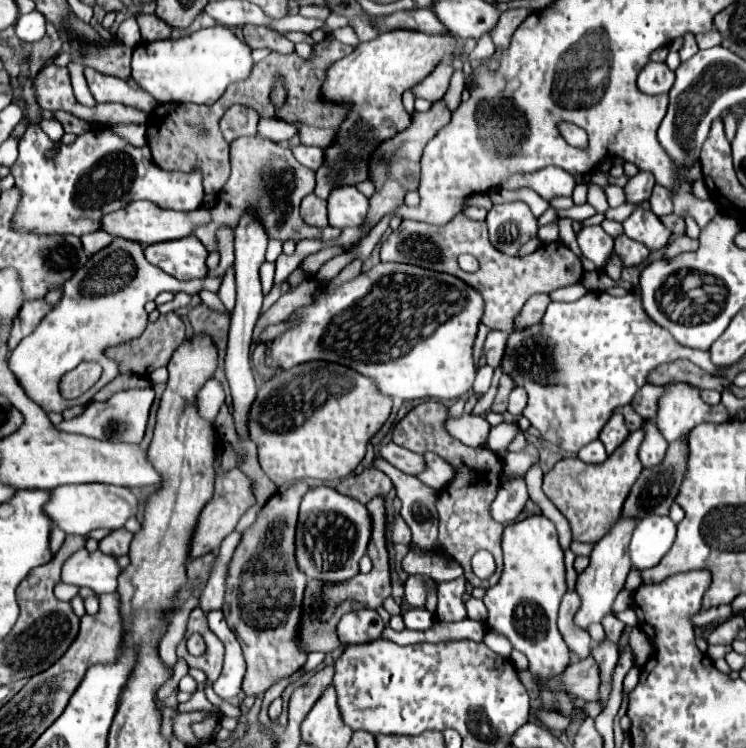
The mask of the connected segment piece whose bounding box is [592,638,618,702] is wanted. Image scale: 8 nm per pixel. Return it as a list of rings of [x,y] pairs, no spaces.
[[[604,638],[596,646],[592,646],[592,658],[600,664],[600,672],[602,672],[600,698],[606,702],[610,696],[610,676],[612,676],[616,662],[618,662],[618,646],[614,642],[610,642],[608,638]]]

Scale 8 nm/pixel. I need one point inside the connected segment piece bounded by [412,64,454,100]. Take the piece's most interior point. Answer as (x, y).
(436, 84)

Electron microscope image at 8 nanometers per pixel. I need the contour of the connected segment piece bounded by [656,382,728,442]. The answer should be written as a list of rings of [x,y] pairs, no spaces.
[[[670,382],[664,386],[664,394],[658,400],[656,424],[668,442],[688,434],[702,422],[726,422],[728,412],[724,404],[710,406],[702,402],[696,386],[682,386],[686,382]]]

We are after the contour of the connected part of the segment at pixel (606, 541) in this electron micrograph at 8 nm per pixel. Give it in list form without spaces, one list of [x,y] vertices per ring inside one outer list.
[[[620,516],[608,528],[608,532],[598,540],[598,544],[594,544],[594,550],[590,554],[590,566],[582,574],[578,574],[578,584],[576,584],[576,592],[580,596],[580,608],[576,612],[574,622],[580,628],[586,630],[590,622],[600,622],[606,616],[606,612],[612,612],[612,602],[614,602],[616,594],[624,588],[626,576],[632,568],[632,562],[628,556],[628,544],[630,544],[636,524],[638,524],[638,520]]]

